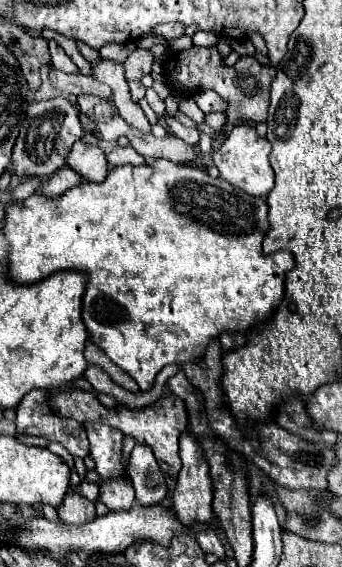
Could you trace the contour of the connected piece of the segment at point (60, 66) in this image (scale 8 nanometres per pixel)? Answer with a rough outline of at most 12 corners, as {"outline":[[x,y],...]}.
{"outline":[[49,42],[51,66],[61,72],[77,72],[57,42]]}

